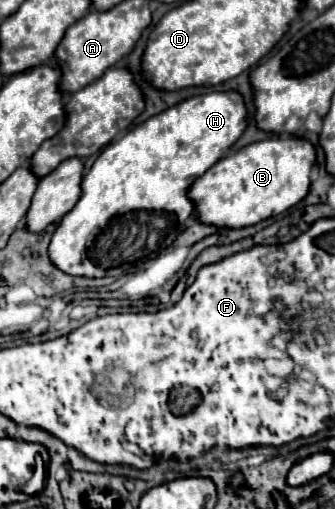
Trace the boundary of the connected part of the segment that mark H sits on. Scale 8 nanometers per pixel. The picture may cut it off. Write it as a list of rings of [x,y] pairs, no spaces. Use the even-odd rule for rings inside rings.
[[[227,90],[187,98],[115,138],[101,150],[91,170],[83,176],[79,202],[59,222],[49,244],[51,262],[71,276],[117,278],[129,272],[123,268],[141,268],[143,262],[165,252],[195,212],[195,204],[187,196],[191,184],[227,154],[227,150],[241,138],[247,124],[249,116],[243,96],[237,90]]]

